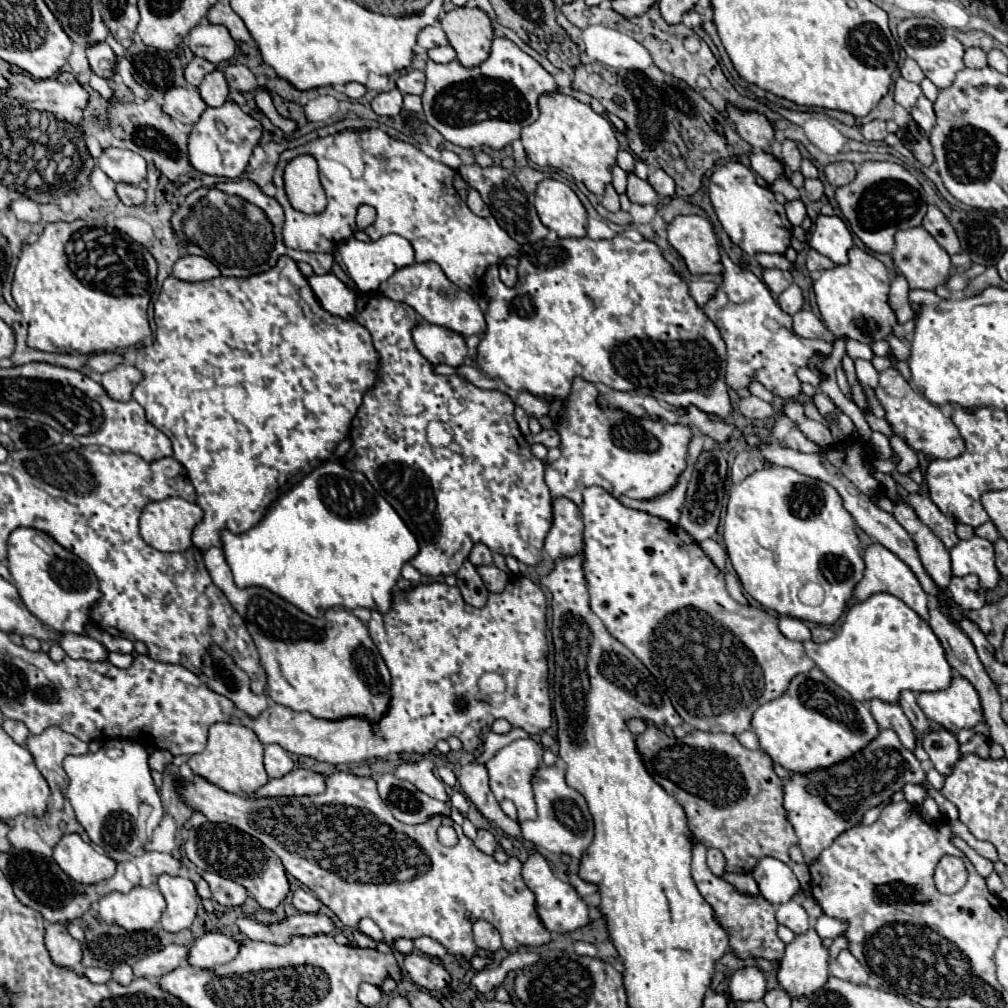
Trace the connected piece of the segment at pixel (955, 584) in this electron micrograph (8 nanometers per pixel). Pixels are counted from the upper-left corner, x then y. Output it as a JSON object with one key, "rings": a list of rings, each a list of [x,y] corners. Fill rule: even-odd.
{"rings":[[[966,575],[966,577],[952,577],[950,583],[950,595],[958,607],[964,611],[984,607],[984,589],[978,583],[976,575]]]}

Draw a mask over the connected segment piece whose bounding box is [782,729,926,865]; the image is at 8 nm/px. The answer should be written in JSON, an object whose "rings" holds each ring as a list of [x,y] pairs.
{"rings":[[[880,729],[878,735],[852,757],[810,773],[794,773],[784,781],[784,811],[786,821],[798,835],[798,845],[804,853],[804,861],[812,865],[822,849],[830,847],[838,835],[860,825],[862,815],[878,807],[884,799],[890,799],[896,791],[902,791],[906,783],[922,783],[926,773],[912,751],[902,747],[898,735],[892,729]]]}

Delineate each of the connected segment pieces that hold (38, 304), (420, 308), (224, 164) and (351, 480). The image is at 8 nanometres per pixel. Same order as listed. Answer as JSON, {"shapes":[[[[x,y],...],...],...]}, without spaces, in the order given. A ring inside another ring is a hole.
{"shapes":[[[[94,219],[48,223],[38,239],[22,249],[12,279],[14,303],[22,315],[28,315],[28,347],[70,355],[122,351],[151,337],[146,311],[154,291],[156,261],[148,249],[116,227],[100,225]]],[[[414,263],[410,267],[402,267],[390,279],[386,279],[378,287],[378,291],[382,295],[386,295],[388,299],[410,305],[412,309],[416,309],[422,315],[424,321],[446,327],[446,329],[456,331],[456,333],[460,333],[464,337],[482,335],[482,327],[486,327],[484,313],[482,313],[478,301],[472,295],[464,293],[460,287],[456,287],[436,263]],[[444,291],[452,291],[454,297],[452,299],[444,297]]],[[[228,99],[218,109],[208,107],[202,113],[200,121],[192,125],[192,133],[188,135],[188,161],[196,171],[204,175],[236,179],[246,171],[252,149],[258,145],[260,137],[262,125],[250,115],[246,115],[234,101]]],[[[326,461],[308,473],[294,489],[280,495],[264,519],[244,533],[220,531],[222,553],[232,569],[238,587],[264,587],[284,601],[296,605],[310,617],[324,615],[330,607],[366,607],[386,611],[390,607],[392,587],[400,579],[400,569],[418,553],[418,543],[402,523],[398,513],[382,499],[370,481],[346,469],[338,461]]]]}

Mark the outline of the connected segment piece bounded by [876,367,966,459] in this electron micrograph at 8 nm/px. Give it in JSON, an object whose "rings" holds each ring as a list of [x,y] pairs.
{"rings":[[[894,367],[880,373],[880,385],[876,387],[876,395],[886,409],[886,421],[894,427],[898,435],[906,437],[908,445],[914,451],[938,459],[952,459],[964,453],[964,439],[950,421],[950,417],[946,417],[938,407],[930,407],[930,403],[926,403],[926,399],[922,399],[922,395],[918,395],[918,391],[914,391]]]}

